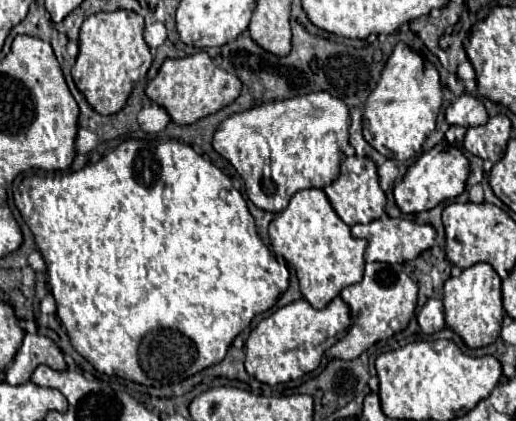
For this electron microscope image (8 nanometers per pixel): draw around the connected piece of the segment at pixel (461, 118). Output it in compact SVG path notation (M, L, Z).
M462 94L454 104L450 104L446 108L446 122L448 124L456 124L456 126L482 126L488 122L488 114L484 104L470 96L470 94Z

